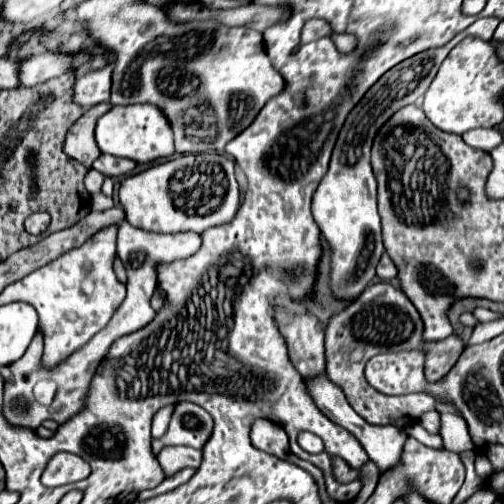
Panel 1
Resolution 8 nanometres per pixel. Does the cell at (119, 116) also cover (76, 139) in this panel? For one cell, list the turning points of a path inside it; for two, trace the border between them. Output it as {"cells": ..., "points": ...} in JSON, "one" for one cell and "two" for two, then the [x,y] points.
{"cells":"two","points":[[103,154],[95,140],[96,123],[104,113],[111,111],[113,106]]}

